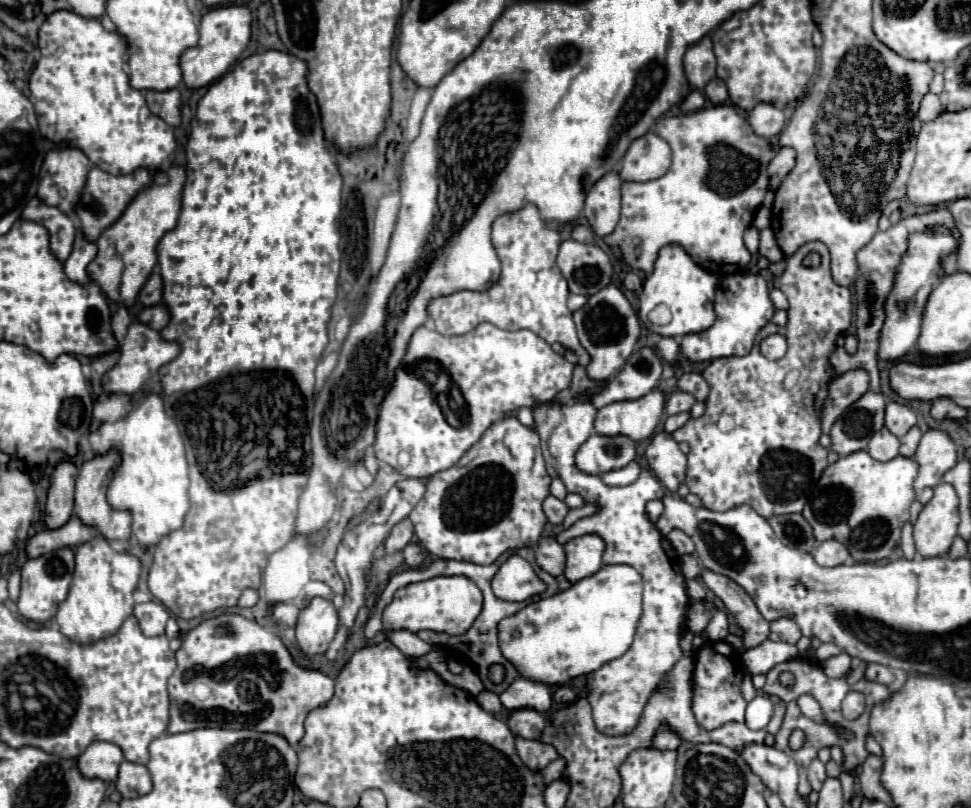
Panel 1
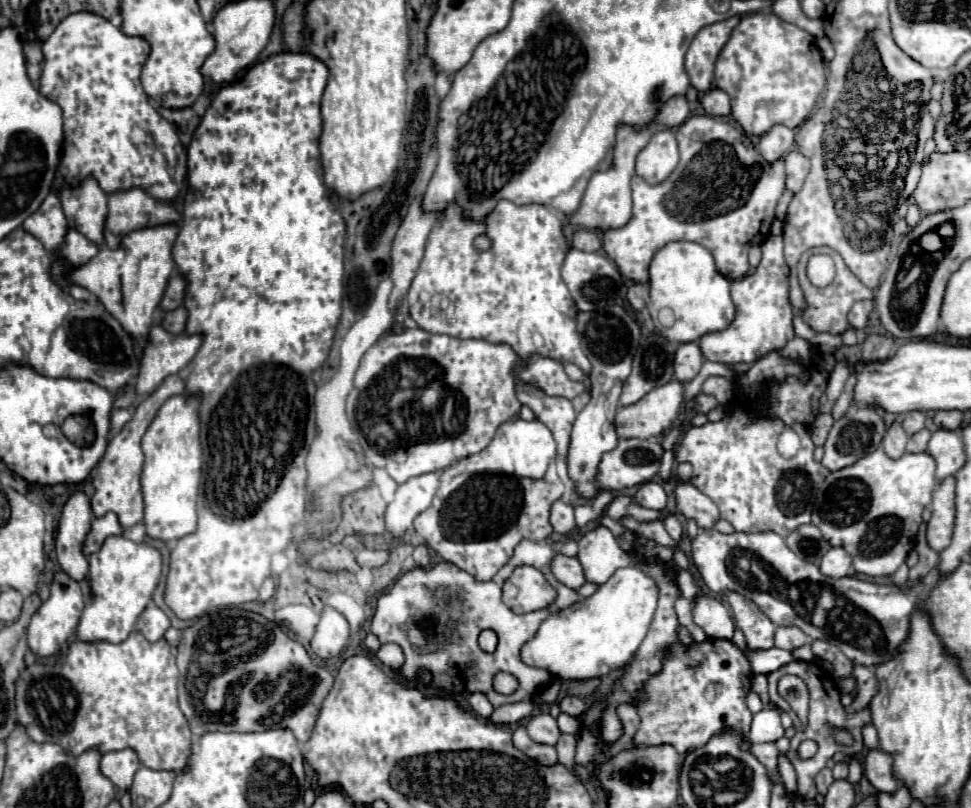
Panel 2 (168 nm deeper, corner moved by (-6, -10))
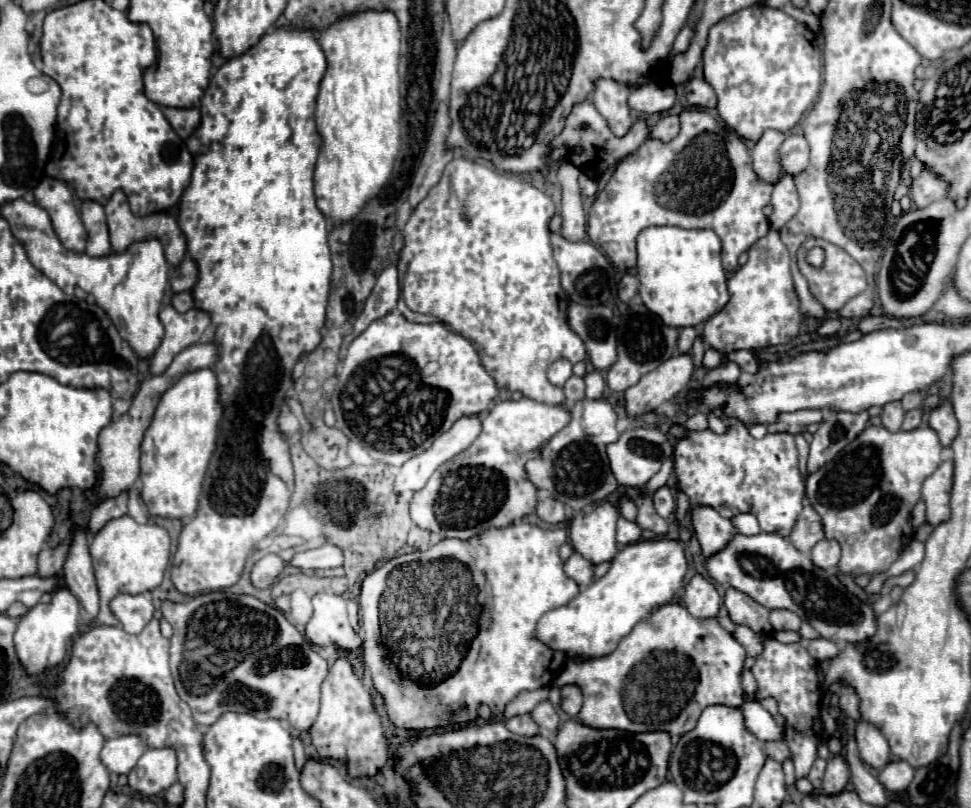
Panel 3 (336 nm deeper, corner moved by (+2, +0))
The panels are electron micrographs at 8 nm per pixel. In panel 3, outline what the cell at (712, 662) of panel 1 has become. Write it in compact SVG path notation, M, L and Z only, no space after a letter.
M673 602L657 608L647 620L639 622L609 656L567 662L563 672L555 678L553 686L561 688L565 684L577 684L583 690L585 700L577 718L583 720L583 724L591 724L593 728L617 728L627 732L665 730L671 736L681 736L683 732L695 728L697 718L705 706L743 704L741 672L745 658L745 648L733 638L733 634L721 628L715 618L693 618L683 604Z

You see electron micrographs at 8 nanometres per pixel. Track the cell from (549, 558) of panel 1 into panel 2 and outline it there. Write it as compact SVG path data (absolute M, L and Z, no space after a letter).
M555 554L553 562L551 562L551 572L567 588L577 590L581 584L585 584L583 568L581 568L581 564L579 564L577 558L569 558L569 556L563 556L563 554Z

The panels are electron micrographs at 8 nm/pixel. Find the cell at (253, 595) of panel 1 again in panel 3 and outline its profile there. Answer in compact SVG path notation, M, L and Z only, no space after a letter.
M267 554L259 562L253 564L253 568L251 568L251 584L255 588L259 588L259 590L269 588L269 586L273 586L277 582L277 578L283 574L283 570L287 566L293 566L293 562L287 562L277 554Z

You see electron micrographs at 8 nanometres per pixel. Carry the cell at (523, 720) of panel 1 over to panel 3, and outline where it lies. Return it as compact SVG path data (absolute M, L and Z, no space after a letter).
M549 700L537 704L537 708L531 712L531 716L545 730L555 732L559 728L559 714L557 714L557 710L553 708L553 704Z

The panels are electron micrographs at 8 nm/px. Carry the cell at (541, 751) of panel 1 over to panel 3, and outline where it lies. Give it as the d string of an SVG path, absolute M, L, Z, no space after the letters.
M521 714L521 716L513 716L505 722L505 726L521 736L535 736L539 734L539 726L535 724L535 720L531 718L531 714Z

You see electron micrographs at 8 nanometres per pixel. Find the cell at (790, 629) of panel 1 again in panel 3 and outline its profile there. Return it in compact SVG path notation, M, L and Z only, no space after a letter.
M771 610L769 622L775 632L777 630L799 630L801 626L801 618L791 610Z

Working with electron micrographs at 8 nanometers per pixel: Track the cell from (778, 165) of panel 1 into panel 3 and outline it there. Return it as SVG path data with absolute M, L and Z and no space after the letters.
M789 134L781 144L781 164L787 174L799 174L809 166L809 144L803 134Z

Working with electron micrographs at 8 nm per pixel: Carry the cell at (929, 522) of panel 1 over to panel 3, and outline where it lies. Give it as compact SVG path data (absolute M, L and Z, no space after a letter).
M945 460L925 482L923 482L923 502L927 506L927 522L937 526L949 520L949 498L953 486L953 460Z

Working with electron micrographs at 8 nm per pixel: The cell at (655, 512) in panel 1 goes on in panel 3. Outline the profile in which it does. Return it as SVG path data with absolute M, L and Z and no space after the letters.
M621 498L619 502L619 510L621 510L621 516L629 522L635 522L635 516L637 516L637 506L629 500L629 498Z

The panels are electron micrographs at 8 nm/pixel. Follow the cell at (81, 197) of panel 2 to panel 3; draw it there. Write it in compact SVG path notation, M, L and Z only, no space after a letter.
M83 202L81 206L81 220L87 230L87 256L101 258L111 254L111 242L107 234L107 222L105 222L105 210L97 202Z

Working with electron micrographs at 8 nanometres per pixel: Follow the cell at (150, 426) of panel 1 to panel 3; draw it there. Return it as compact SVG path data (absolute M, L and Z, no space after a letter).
M211 368L185 374L161 396L159 408L141 444L141 498L153 516L189 518L197 512L203 478L217 450L221 418L223 404L219 400L219 382Z

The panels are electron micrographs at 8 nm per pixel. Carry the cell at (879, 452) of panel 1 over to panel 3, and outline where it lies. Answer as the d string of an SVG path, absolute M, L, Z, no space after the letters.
M893 400L893 402L889 402L889 404L883 406L881 420L883 420L883 426L885 426L887 430L891 430L891 432L901 430L903 416L905 416L905 410L901 408L901 402L899 402L899 400Z

